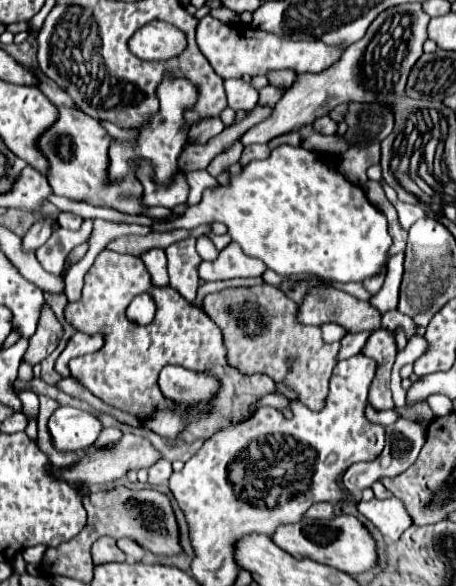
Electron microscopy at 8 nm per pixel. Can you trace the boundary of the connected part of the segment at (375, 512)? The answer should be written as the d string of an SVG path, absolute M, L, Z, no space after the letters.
M373 498L369 502L361 500L357 508L367 520L371 520L381 530L385 540L391 540L391 542L397 542L405 532L405 528L413 524L411 516L407 514L399 498L389 498L389 500Z

